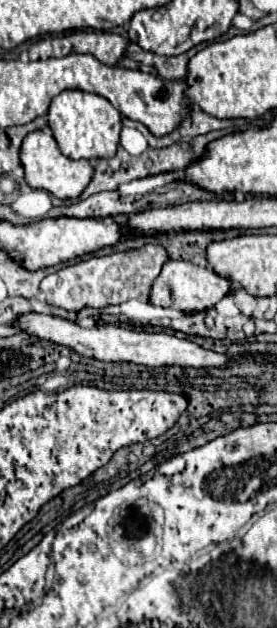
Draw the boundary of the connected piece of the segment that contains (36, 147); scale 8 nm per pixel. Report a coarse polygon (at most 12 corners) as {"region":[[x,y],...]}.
{"region":[[49,127],[23,139],[27,185],[77,199],[91,183],[87,159],[59,151]]}

